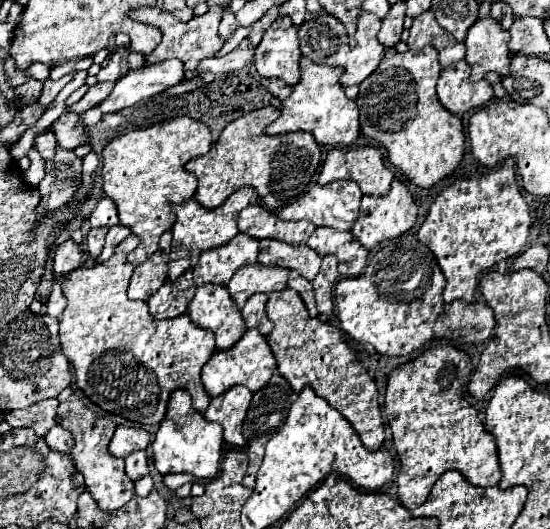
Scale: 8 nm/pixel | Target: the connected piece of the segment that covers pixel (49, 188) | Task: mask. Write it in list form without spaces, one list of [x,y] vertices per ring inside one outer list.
[[[57,147],[55,159],[45,163],[45,179],[39,183],[39,191],[43,195],[37,211],[57,211],[67,199],[77,191],[81,181],[81,165],[83,159],[77,157],[71,149]]]

